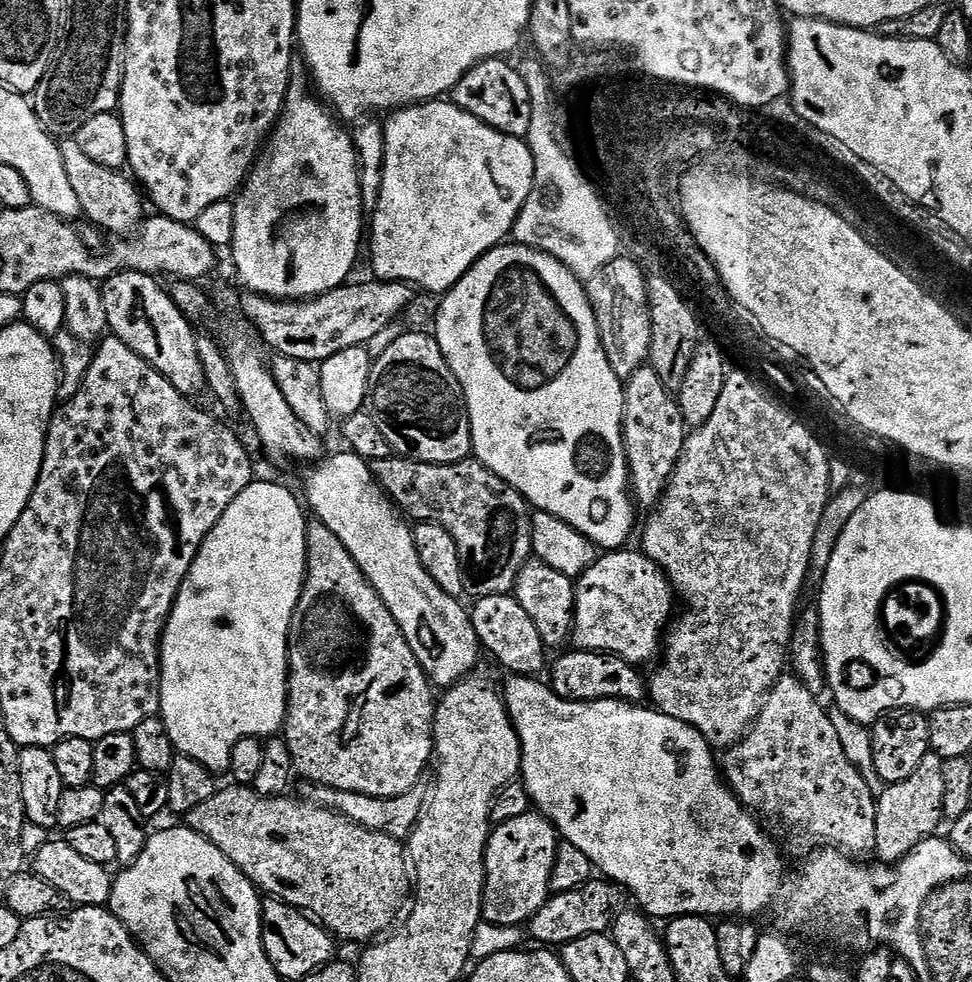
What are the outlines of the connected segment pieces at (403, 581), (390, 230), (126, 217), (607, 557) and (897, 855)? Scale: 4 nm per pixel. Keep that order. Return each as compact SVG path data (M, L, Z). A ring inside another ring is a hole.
M351 450L325 455L308 472L304 480L304 496L311 515L330 531L338 534L342 546L354 558L362 574L386 602L398 630L410 642L414 658L433 685L447 690L465 679L482 657L480 639L474 634L472 617L457 597L446 594L422 566L412 537L413 525L392 502L392 497L376 481L369 461Z
M444 98L425 100L423 104L409 104L407 108L395 109L383 121L384 141L386 142L386 158L382 170L382 190L376 207L370 216L370 234L372 230L372 268L375 279L399 280L401 284L425 288L428 292L443 294L449 292L468 271L492 248L509 239L513 226L516 225L518 214L534 186L534 158L530 154L527 143L519 136L507 136L474 118L457 104Z
M64 138L59 141L60 153L62 154L62 164L66 166L66 174L70 177L70 184L74 186L74 190L78 193L80 209L85 217L89 216L94 223L100 228L105 228L108 232L116 232L117 237L130 237L144 223L146 212L144 212L144 204L146 208L146 196L138 187L137 181L131 175L123 176L123 171L107 168L106 166L98 166L98 162L92 159L82 151L82 146L75 138Z
M608 550L597 555L596 561L575 581L576 609L572 611L570 640L577 649L608 652L612 656L621 656L627 664L644 666L647 660L655 661L661 655L662 633L673 615L674 589L667 576L643 550L628 551Z
M931 750L926 754L926 758L922 758L922 762L918 765L918 770L914 770L914 774L910 774L910 778L902 778L902 782L887 785L883 789L884 793L879 793L876 801L876 846L875 855L880 855L885 865L895 865L896 861L901 860L907 852L923 840L927 840L929 836L937 831L936 827L942 824L944 807L942 806L943 779L942 766L944 761L940 759L938 754L934 754Z

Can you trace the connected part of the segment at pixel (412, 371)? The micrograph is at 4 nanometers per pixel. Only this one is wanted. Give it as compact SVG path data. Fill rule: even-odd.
M405 331L403 336L390 342L390 346L386 346L386 350L373 359L366 410L370 418L374 418L378 430L382 430L382 438L390 442L397 456L423 464L457 464L473 455L472 431L468 410L464 406L464 391L458 378L454 378L454 370L450 370L435 335Z

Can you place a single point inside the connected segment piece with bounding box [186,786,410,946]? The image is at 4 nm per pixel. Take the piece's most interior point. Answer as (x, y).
(350, 880)

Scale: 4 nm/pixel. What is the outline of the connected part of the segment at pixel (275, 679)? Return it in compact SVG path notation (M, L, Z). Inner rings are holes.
M253 479L252 483L226 506L222 518L210 530L208 537L202 542L182 586L178 590L172 612L168 615L168 624L164 628L164 639L160 642L160 719L164 721L170 734L170 742L176 747L177 753L194 758L206 770L213 774L228 772L230 754L234 746L242 738L255 736L257 738L272 738L283 729L284 718L288 714L288 635L290 622L294 618L294 610L298 606L298 598L304 589L304 575L308 573L308 547L306 534L308 520L301 501L288 488L280 484L271 484L268 480Z

